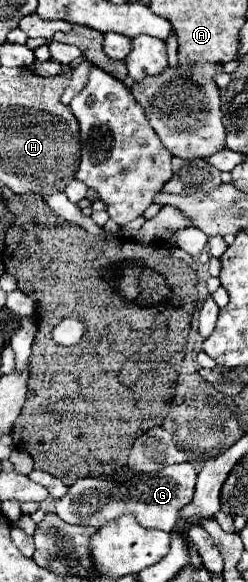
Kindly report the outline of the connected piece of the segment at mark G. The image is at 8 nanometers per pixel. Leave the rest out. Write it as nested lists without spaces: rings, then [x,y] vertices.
[[[191,463],[169,465],[157,473],[135,473],[125,481],[111,481],[111,477],[85,477],[77,479],[65,497],[57,501],[57,515],[73,525],[91,525],[101,527],[111,519],[117,519],[123,513],[137,515],[139,523],[147,529],[171,531],[175,527],[179,509],[193,499],[197,473]]]

